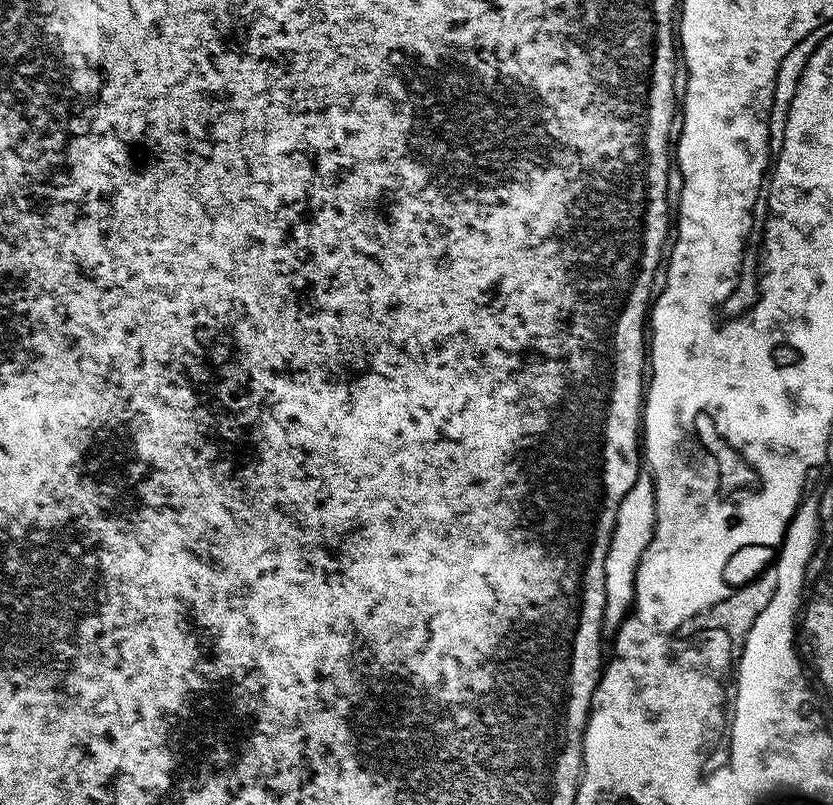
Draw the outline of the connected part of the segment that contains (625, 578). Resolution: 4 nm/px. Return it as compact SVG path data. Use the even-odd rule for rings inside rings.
M642 474L630 486L626 498L615 505L614 519L610 524L612 537L606 550L606 566L604 567L604 585L606 586L606 606L602 614L600 627L601 645L608 646L615 641L616 632L623 626L625 618L634 607L636 599L636 571L642 562L642 554L646 546L650 546L652 535L656 529L656 488L652 477Z

